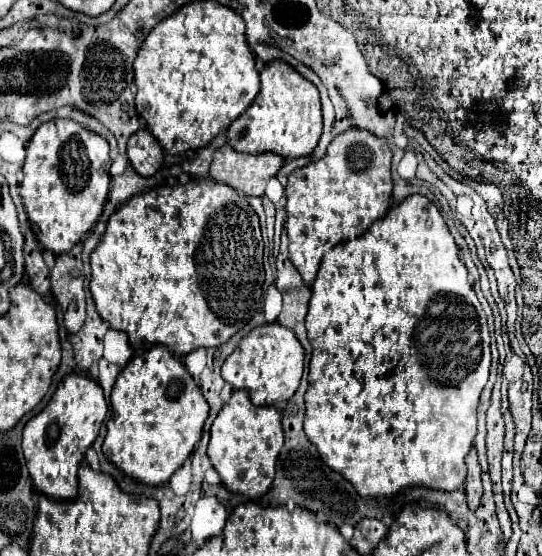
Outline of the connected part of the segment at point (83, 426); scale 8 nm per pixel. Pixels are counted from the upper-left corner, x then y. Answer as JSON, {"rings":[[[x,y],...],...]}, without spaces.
{"rings":[[[84,374],[66,376],[48,406],[30,418],[24,426],[24,458],[34,482],[34,488],[54,500],[72,500],[78,496],[76,472],[84,460],[86,450],[94,444],[106,418],[108,406],[98,382]]]}

